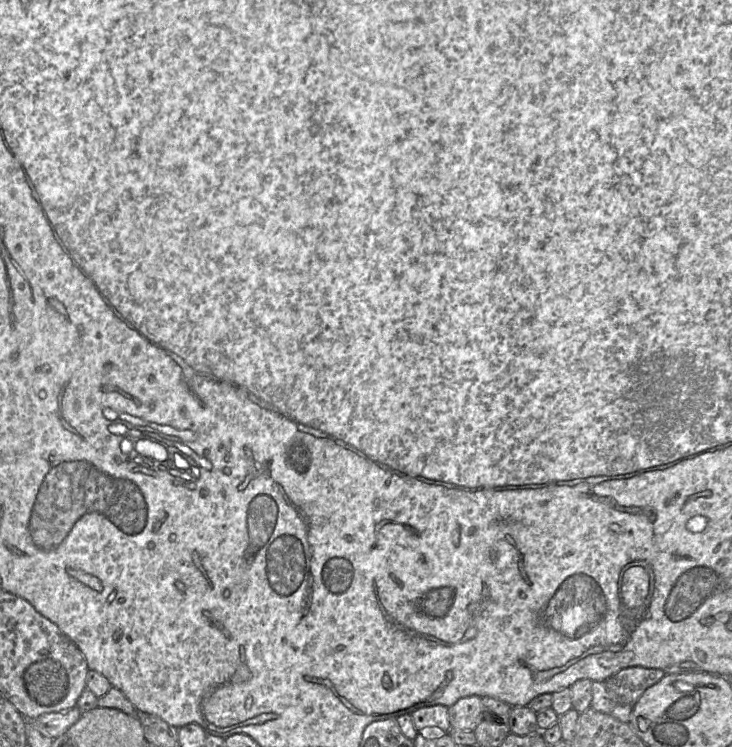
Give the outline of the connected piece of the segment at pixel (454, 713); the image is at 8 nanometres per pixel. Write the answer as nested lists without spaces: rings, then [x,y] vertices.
[[[476,695],[459,699],[448,707],[448,717],[451,728],[474,731],[486,712],[482,698]]]

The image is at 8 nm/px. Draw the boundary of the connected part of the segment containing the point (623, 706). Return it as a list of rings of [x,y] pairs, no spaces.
[[[640,666],[628,667],[599,682],[592,682],[591,708],[629,723],[641,695],[659,682],[665,672]]]

